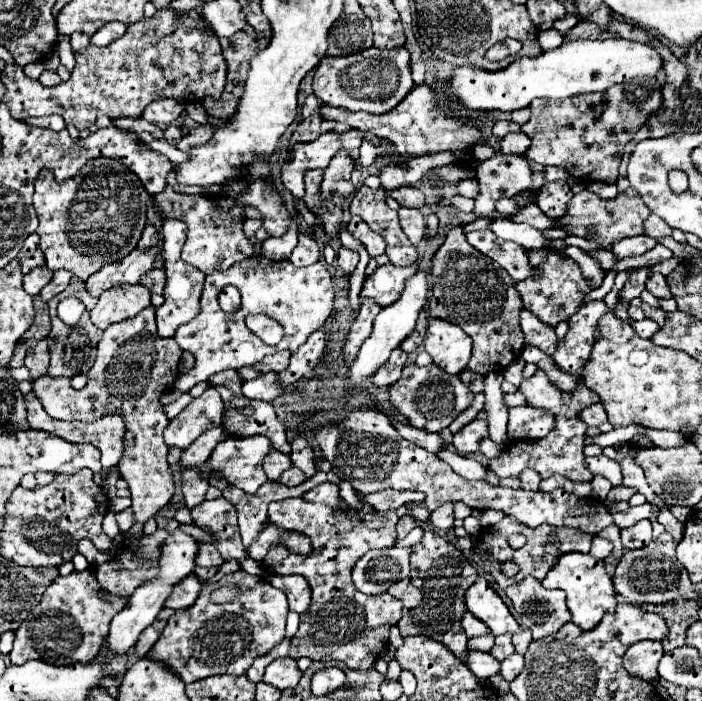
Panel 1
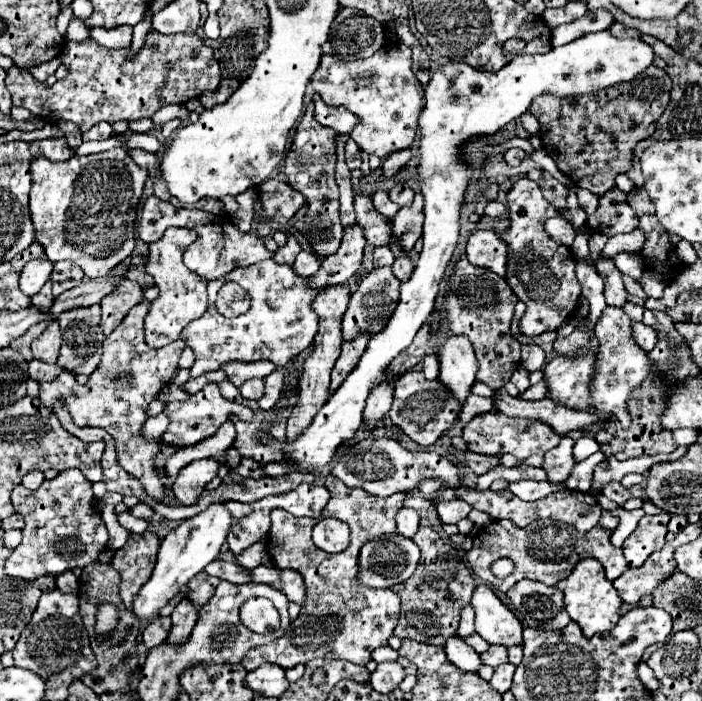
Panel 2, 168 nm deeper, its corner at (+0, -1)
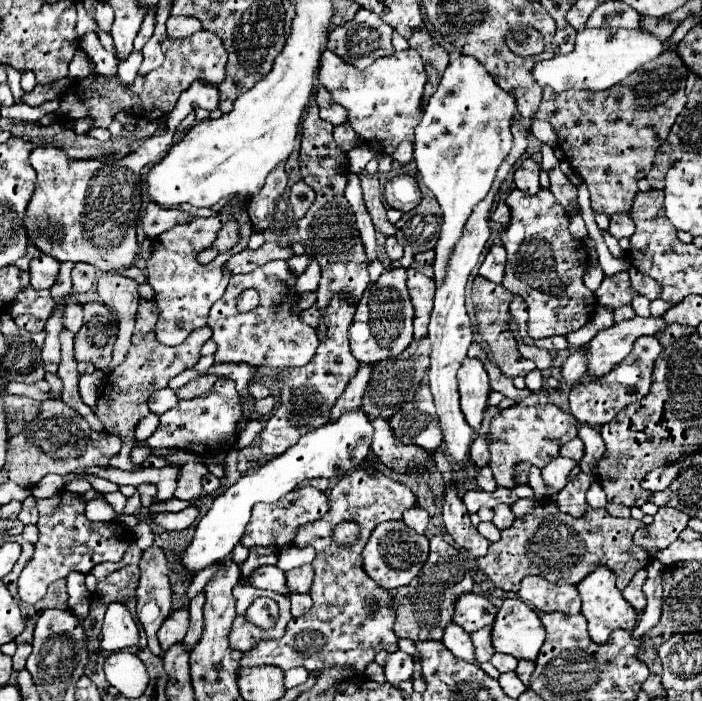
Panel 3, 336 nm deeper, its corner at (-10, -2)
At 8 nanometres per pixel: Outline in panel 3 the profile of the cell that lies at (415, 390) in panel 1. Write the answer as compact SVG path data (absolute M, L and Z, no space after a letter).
M419 384L415 398L391 418L391 428L401 442L421 446L429 452L435 452L443 444L443 432L427 384Z

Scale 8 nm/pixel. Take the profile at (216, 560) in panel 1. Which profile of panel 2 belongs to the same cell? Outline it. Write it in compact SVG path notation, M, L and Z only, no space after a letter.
M215 559L213 563L209 563L209 567L205 567L205 573L209 575L215 575L223 581L229 581L233 585L241 585L241 583L249 583L249 571L241 569L239 565L235 563L227 563L227 561L219 561Z

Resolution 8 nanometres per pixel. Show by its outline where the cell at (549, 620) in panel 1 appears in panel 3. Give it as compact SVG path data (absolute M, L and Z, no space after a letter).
M525 576L521 580L519 596L525 604L531 604L543 614L561 612L565 616L575 616L581 612L581 600L575 586L553 584L543 580L543 576Z

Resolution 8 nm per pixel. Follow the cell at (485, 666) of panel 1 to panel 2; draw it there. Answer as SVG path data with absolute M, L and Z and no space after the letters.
M453 635L453 639L449 639L449 641L445 641L445 647L443 649L445 649L447 659L455 667L459 667L463 671L475 673L479 669L479 665L481 665L479 655L461 637L457 637L457 635Z

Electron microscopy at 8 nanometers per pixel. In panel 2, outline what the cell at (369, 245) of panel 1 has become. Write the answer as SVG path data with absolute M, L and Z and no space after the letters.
M359 191L355 193L355 211L357 211L357 223L363 227L365 231L365 239L379 247L379 245L385 245L389 243L391 239L391 225L389 221L379 215L373 207L373 201L371 201L371 195Z

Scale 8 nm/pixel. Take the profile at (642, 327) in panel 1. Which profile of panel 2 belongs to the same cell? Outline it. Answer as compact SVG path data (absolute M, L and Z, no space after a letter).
M633 323L631 325L631 335L633 335L633 341L643 349L643 351L651 351L657 343L657 335L653 331L653 327L647 327L645 323Z

